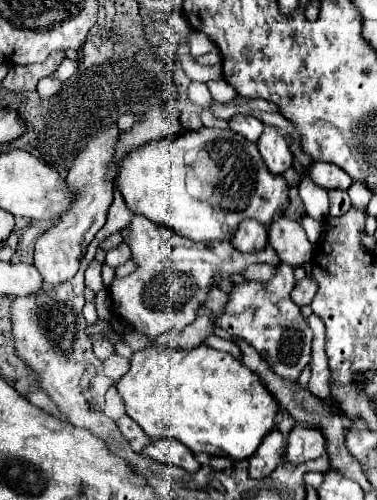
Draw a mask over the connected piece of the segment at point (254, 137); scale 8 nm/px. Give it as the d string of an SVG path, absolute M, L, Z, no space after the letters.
M234 116L230 120L230 128L236 132L236 134L242 134L244 138L248 138L250 142L258 142L262 130L264 130L264 124L258 122L258 118L254 116Z

